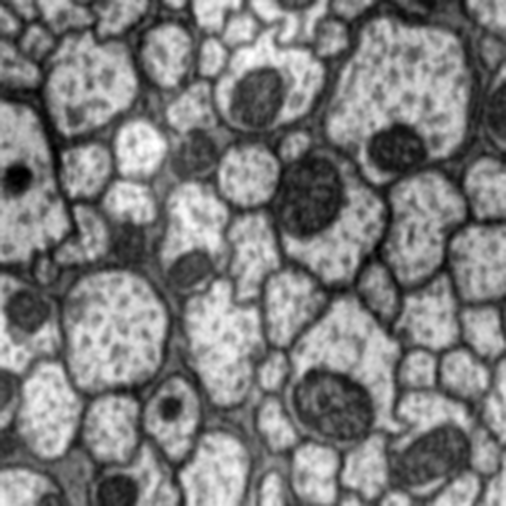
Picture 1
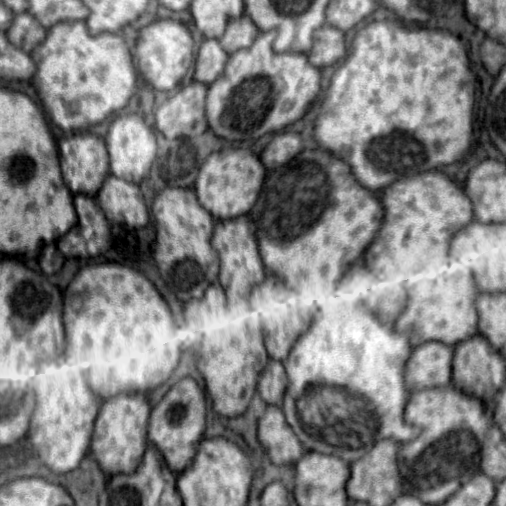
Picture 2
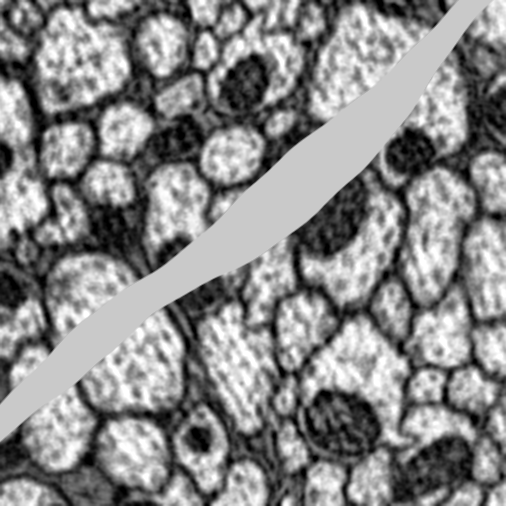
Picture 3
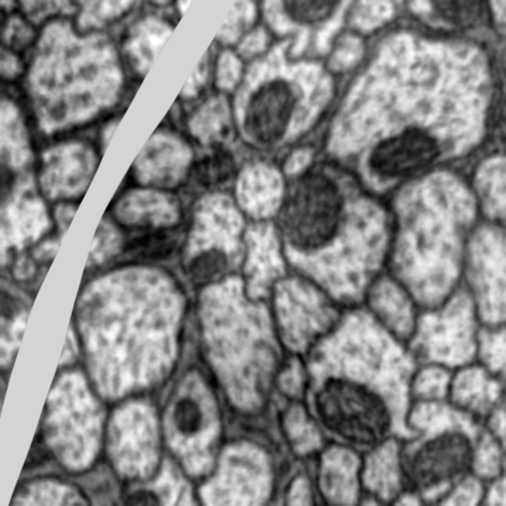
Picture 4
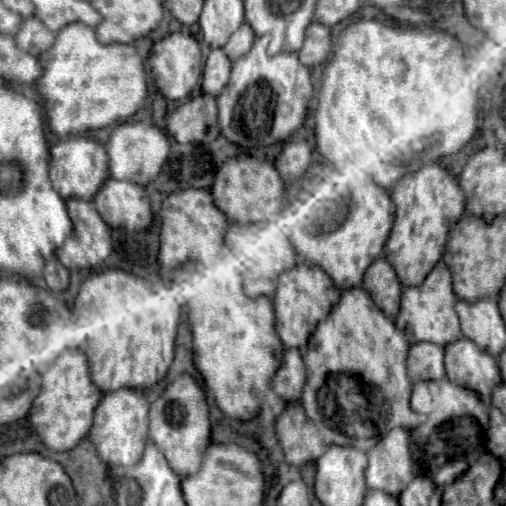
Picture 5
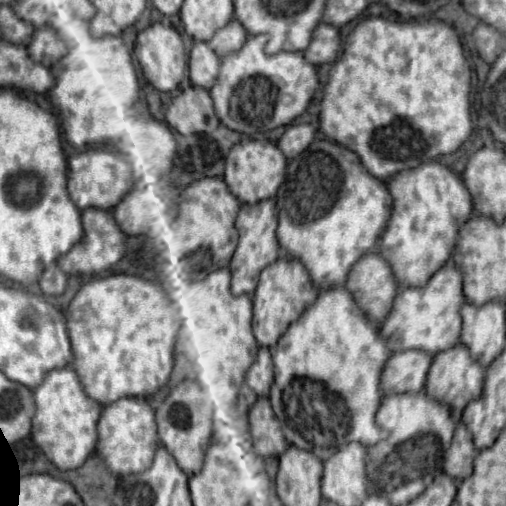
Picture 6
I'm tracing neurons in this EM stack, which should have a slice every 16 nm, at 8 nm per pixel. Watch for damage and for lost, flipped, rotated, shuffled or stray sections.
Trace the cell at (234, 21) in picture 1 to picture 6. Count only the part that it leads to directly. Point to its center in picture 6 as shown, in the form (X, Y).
(228, 41)

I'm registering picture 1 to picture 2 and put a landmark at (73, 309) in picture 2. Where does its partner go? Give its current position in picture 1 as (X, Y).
(71, 316)

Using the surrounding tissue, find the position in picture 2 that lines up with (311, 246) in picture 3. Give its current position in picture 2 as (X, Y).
(269, 234)

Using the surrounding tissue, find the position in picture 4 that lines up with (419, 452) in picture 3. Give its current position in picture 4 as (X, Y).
(423, 445)

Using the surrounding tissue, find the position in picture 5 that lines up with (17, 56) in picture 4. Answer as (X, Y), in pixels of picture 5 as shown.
(34, 60)

